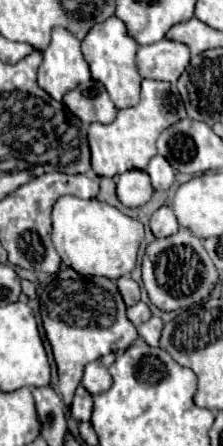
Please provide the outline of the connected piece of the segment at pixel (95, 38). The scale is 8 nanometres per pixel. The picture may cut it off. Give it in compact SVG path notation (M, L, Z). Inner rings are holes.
M116 16L106 18L102 24L94 24L94 28L90 28L86 38L82 40L82 54L90 66L92 78L106 86L106 92L110 94L116 108L130 108L138 104L142 76L138 74L136 62L134 62L136 50L138 50L138 44L130 40L130 36L126 36L126 26Z

